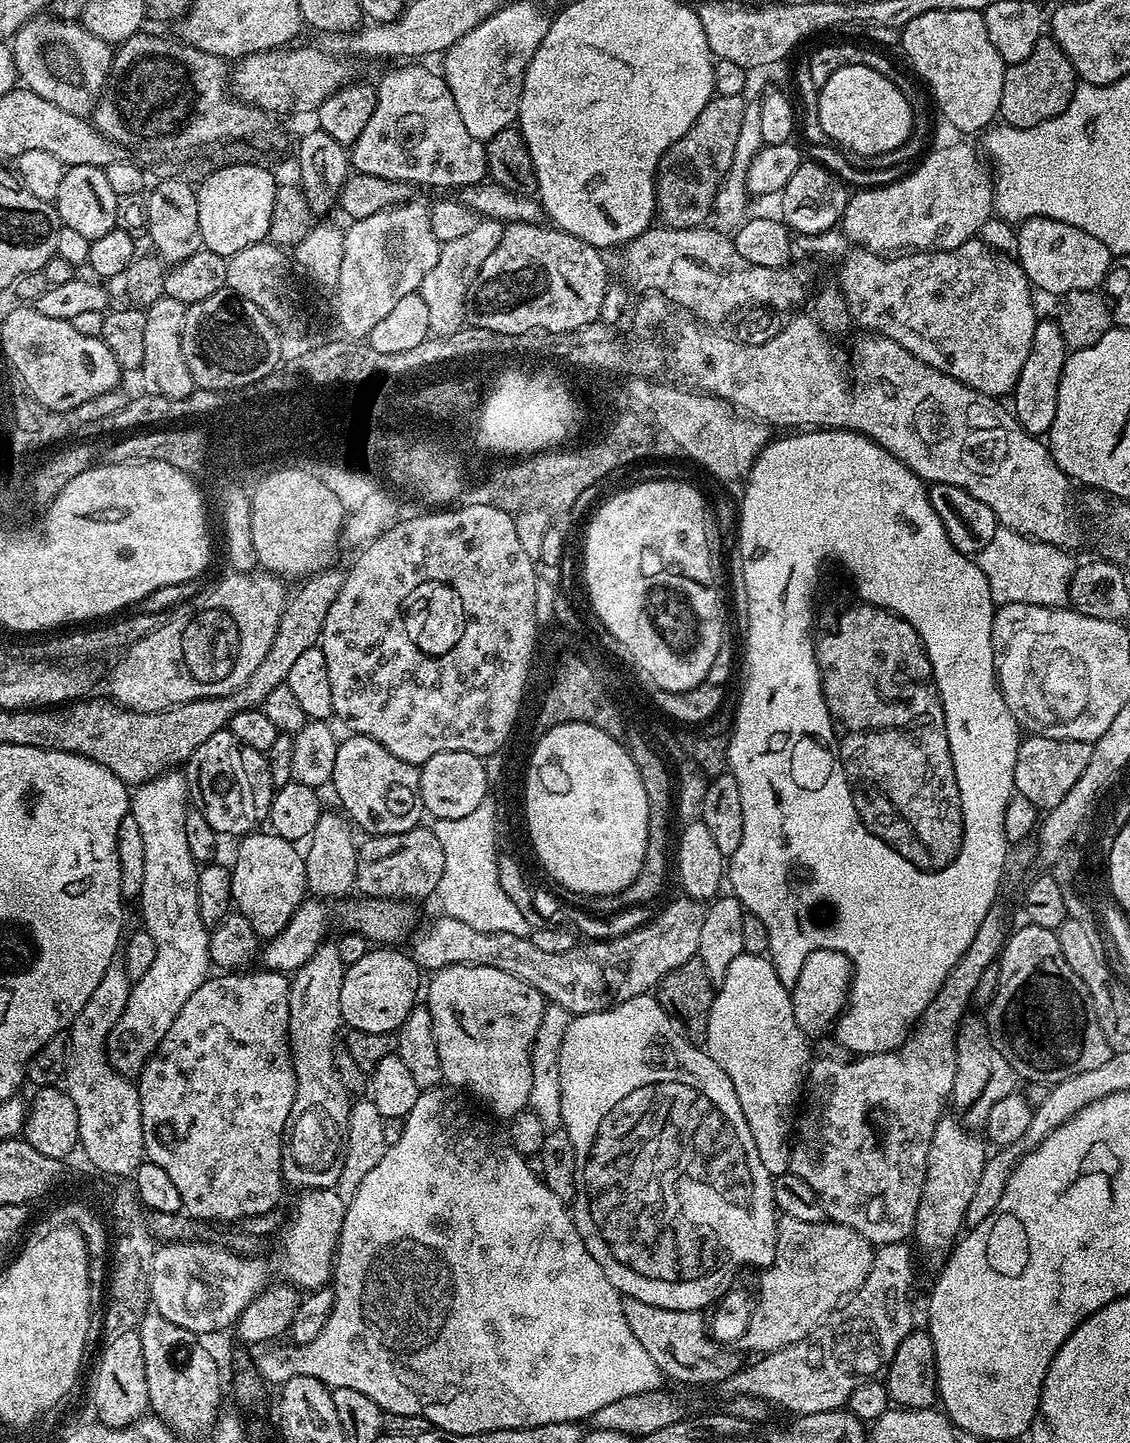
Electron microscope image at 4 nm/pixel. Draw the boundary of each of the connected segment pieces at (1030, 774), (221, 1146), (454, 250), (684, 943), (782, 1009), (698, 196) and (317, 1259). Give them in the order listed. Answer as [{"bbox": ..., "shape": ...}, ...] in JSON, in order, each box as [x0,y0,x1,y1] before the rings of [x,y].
[{"bbox":[1014,735,1093,810],"shape":[[[1029,735],[1021,739],[1014,766],[1014,788],[1019,795],[1030,798],[1041,810],[1051,810],[1074,790],[1091,762],[1093,745],[1087,740],[1059,740]]]},{"bbox":[138,970,296,1222],"shape":[[[259,970],[250,976],[224,974],[205,979],[204,983],[186,998],[186,1006],[178,1010],[178,1018],[166,1030],[166,1038],[156,1047],[156,1054],[144,1065],[138,1077],[140,1113],[144,1131],[144,1150],[147,1159],[162,1166],[166,1175],[174,1181],[178,1194],[182,1194],[183,1211],[189,1217],[200,1220],[233,1220],[239,1222],[251,1215],[266,1215],[273,1211],[280,1200],[282,1177],[280,1175],[280,1147],[284,1145],[284,1127],[288,1124],[290,1110],[296,1097],[296,1074],[292,1065],[292,1051],[288,1048],[288,990],[290,980],[283,972]]]},{"bbox":[418,218,504,336],"shape":[[[480,218],[474,230],[467,231],[460,238],[443,241],[438,262],[434,262],[434,266],[422,278],[418,289],[422,302],[426,302],[426,310],[430,310],[430,326],[435,335],[452,336],[465,327],[464,304],[466,308],[478,270],[482,270],[482,262],[490,258],[494,246],[502,242],[504,229],[501,221]]]},{"bbox":[410,898,705,1017],"shape":[[[679,898],[657,911],[648,923],[624,936],[597,939],[562,954],[538,950],[527,935],[483,933],[449,915],[428,924],[411,937],[410,955],[421,969],[439,970],[455,964],[473,964],[497,968],[519,980],[525,980],[553,1005],[565,1008],[573,1017],[585,1016],[635,996],[651,993],[661,978],[698,953],[705,905],[691,898]]]},{"bbox":[706,952,810,1178],"shape":[[[749,952],[734,958],[734,962],[730,962],[730,970],[726,970],[726,978],[715,989],[712,997],[706,1051],[730,1078],[734,1094],[738,1094],[742,1114],[750,1126],[754,1146],[758,1146],[758,1158],[762,1158],[762,1166],[766,1166],[769,1176],[773,1178],[785,1175],[792,1163],[790,1151],[790,1133],[794,1128],[792,1107],[796,1104],[796,1095],[799,1092],[801,1095],[802,1085],[806,1080],[806,1069],[810,1064],[807,1042],[809,1041],[805,1034],[795,1022],[789,985],[783,984],[778,978],[771,959]]]},{"bbox":[656,95,744,228],"shape":[[[713,95],[698,118],[669,146],[661,161],[656,181],[658,216],[669,228],[698,228],[713,215],[716,195],[732,169],[734,146],[738,146],[738,130],[744,121],[744,96],[726,98]]]},{"bbox":[284,1188,346,1290],"shape":[[[316,1188],[303,1193],[304,1196],[296,1204],[288,1225],[284,1228],[284,1272],[289,1281],[300,1290],[315,1290],[329,1283],[334,1272],[334,1251],[338,1246],[346,1201],[338,1198],[338,1194],[330,1188]]]}]

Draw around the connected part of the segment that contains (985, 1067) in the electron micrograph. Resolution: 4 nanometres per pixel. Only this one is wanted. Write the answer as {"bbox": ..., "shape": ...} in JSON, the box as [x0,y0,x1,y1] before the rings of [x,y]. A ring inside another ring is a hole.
{"bbox":[950,1015,1018,1130],"shape":[[[969,1015],[956,1033],[956,1081],[950,1100],[953,1105],[956,1103],[957,1113],[964,1112],[962,1123],[969,1130],[983,1129],[992,1117],[994,1105],[1018,1088],[1018,1077],[1012,1063],[996,1047],[989,1025],[981,1017],[980,1020]]]}

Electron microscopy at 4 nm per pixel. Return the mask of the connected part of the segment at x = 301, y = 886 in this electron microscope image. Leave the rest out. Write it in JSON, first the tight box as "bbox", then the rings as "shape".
{"bbox":[231,830,308,937],"shape":[[[263,830],[249,834],[236,848],[236,865],[231,865],[232,899],[235,907],[250,922],[257,937],[277,936],[306,899],[308,875],[304,858],[293,841]]]}

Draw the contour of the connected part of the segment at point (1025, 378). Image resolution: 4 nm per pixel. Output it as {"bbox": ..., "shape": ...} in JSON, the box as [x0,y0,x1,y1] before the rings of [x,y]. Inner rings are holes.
{"bbox":[1014,319,1066,438],"shape":[[[1037,319],[1032,348],[1028,351],[1028,357],[1018,374],[1014,389],[1014,397],[1016,396],[1014,415],[1017,425],[1030,436],[1040,438],[1052,430],[1058,406],[1060,375],[1064,373],[1065,359],[1066,345],[1055,319]]]}

